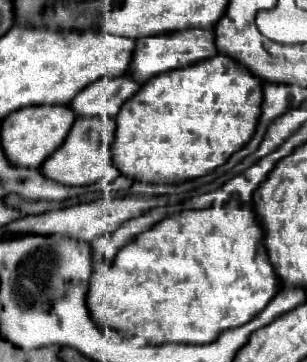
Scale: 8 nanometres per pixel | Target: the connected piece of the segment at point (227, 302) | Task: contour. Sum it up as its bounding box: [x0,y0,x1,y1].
[88,203,282,345]

